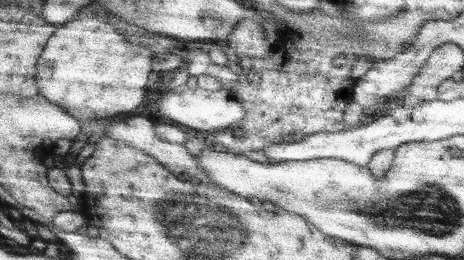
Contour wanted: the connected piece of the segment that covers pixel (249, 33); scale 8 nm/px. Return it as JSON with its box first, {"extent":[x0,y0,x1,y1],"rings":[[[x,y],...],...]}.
{"extent":[227,18,273,60],"rings":[[[255,18],[243,20],[227,40],[227,46],[231,46],[237,52],[239,60],[247,56],[267,58],[269,54],[273,54],[273,44],[269,44],[261,22]]]}

